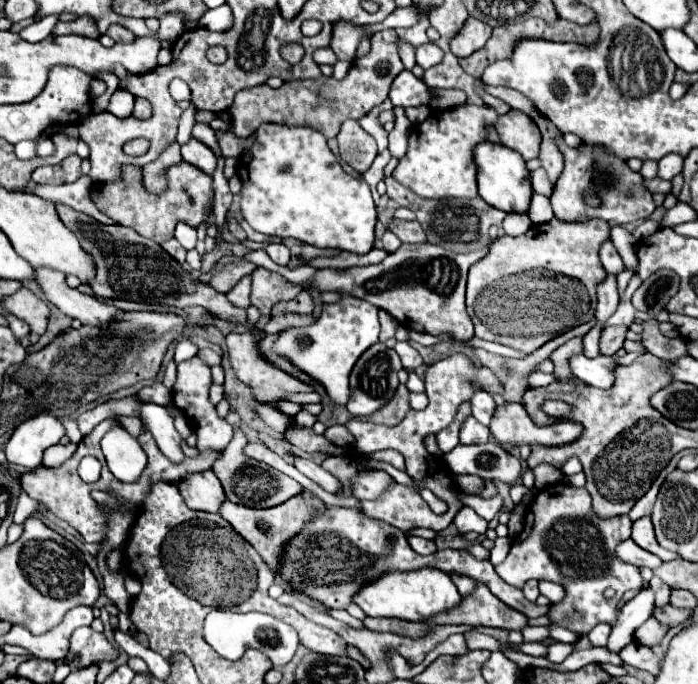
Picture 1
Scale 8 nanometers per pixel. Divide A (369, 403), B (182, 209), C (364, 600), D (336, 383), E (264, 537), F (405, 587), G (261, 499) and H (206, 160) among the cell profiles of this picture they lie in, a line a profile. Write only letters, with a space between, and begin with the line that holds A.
A
B
C F
D
E
G
H

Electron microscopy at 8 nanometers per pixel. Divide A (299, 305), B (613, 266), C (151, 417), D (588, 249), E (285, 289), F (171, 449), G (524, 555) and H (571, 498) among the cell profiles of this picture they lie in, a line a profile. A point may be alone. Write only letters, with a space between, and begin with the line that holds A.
A
B
C F
D
E
G H

